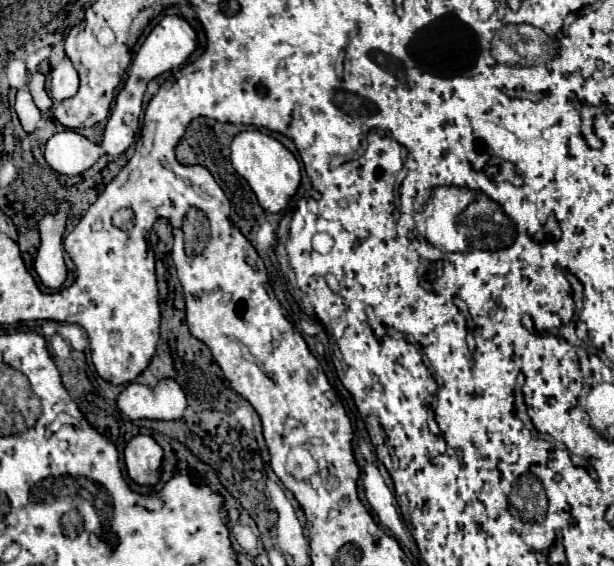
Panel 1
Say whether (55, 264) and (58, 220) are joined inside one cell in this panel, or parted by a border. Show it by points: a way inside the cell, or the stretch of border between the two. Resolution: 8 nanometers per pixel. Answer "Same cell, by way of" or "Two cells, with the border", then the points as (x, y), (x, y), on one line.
Same cell, by way of (50, 242)

